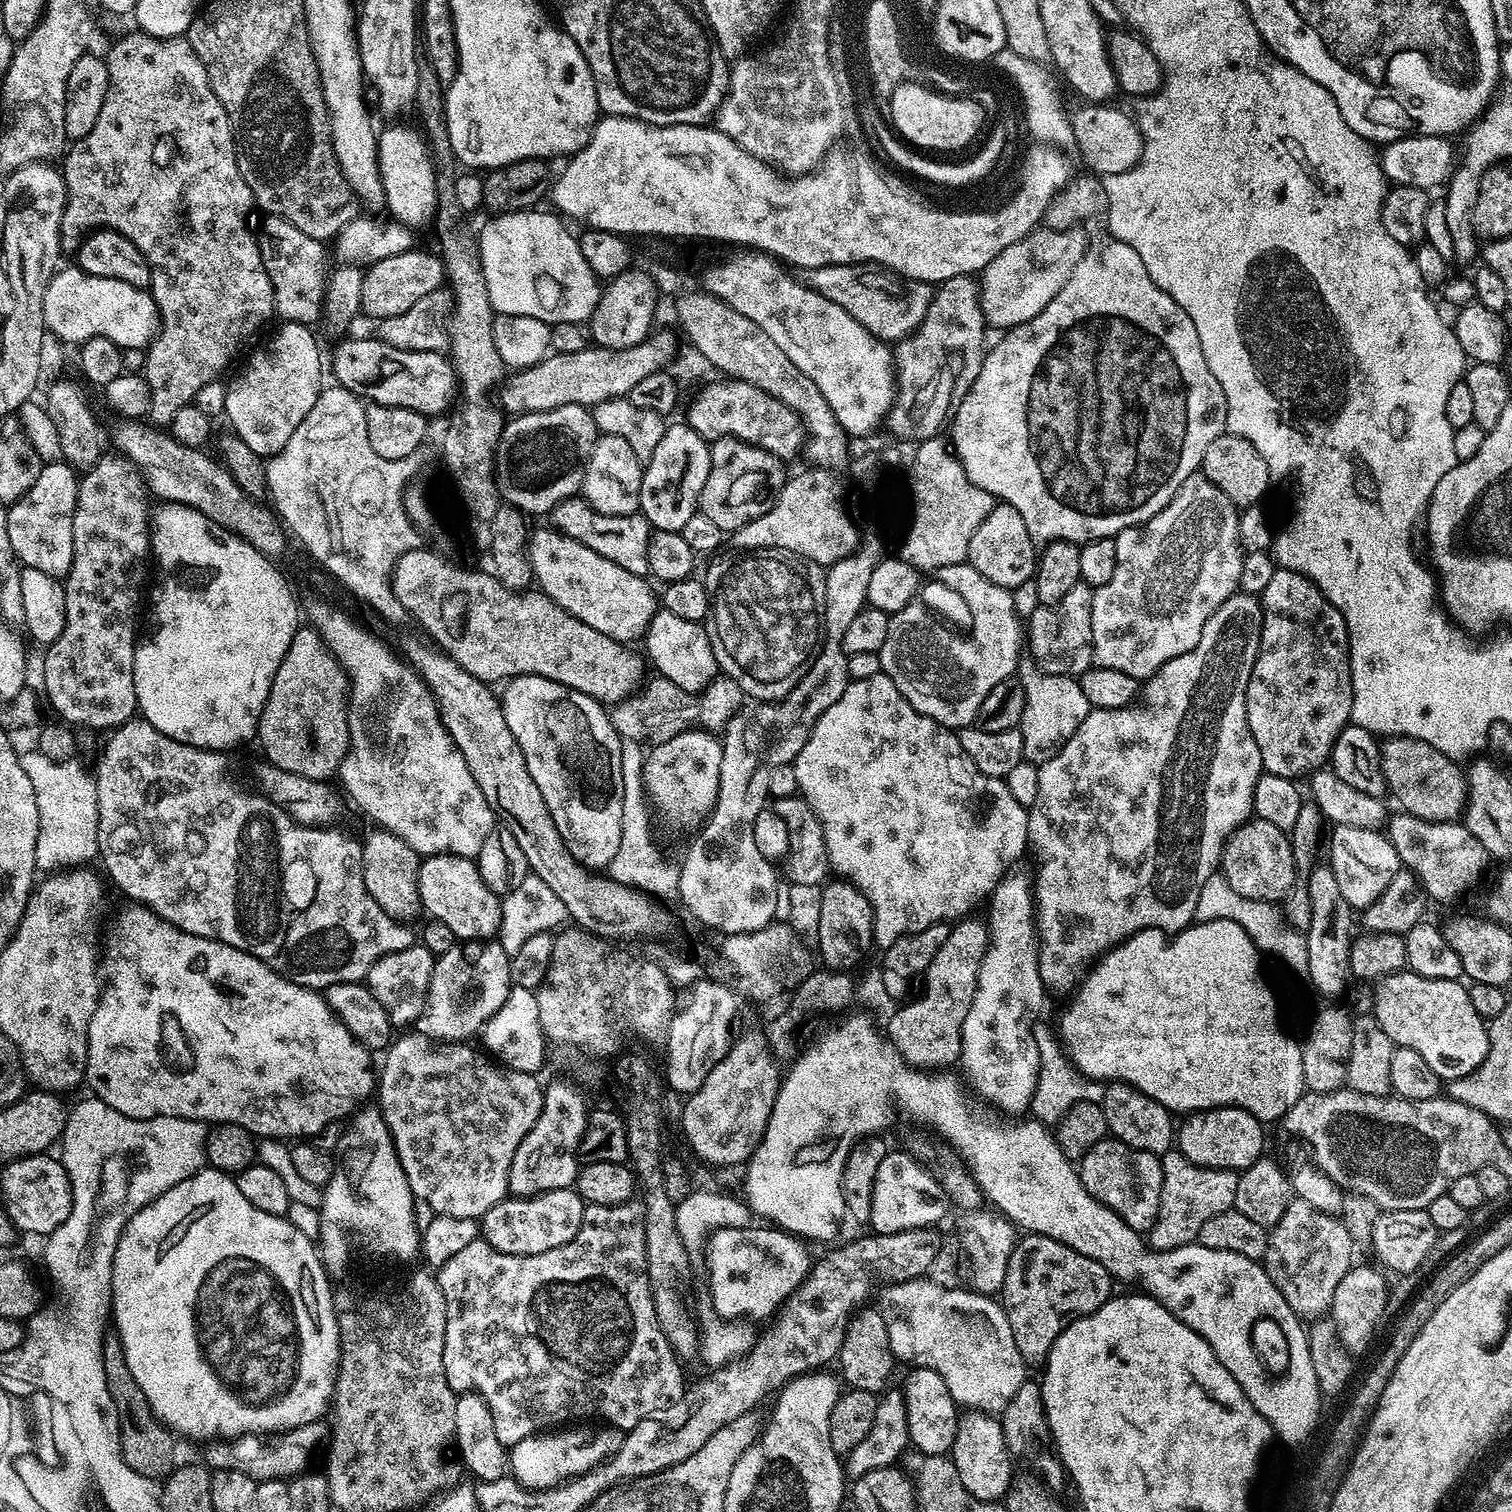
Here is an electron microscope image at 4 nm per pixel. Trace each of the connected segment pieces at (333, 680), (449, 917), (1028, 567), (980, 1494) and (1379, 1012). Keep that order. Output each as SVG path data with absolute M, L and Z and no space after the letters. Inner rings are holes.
M311 626L297 628L286 650L284 660L274 674L270 694L262 706L260 725L256 728L260 748L264 751L263 759L269 764L278 766L290 774L298 774L302 778L327 781L335 777L339 764L348 752L349 691L348 676L332 656L332 651L324 644L324 640L316 633L315 628Z
M438 854L425 856L418 874L420 903L431 919L448 926L457 941L487 940L495 937L500 928L501 897L495 896L482 882L482 874L475 859L466 856Z
M1003 502L993 503L992 509L976 530L970 534L967 563L971 564L982 578L990 578L1003 588L1014 590L1018 584L1033 579L1036 570L1038 548L1026 530L1026 522L1022 522L1022 514L1014 510L1014 506Z
M977 1410L965 1411L956 1421L956 1437L952 1442L950 1459L958 1470L958 1478L962 1478L962 1486L966 1486L974 1498L996 1502L1007 1494L1014 1475L1013 1461L1004 1441L1004 1432L1000 1429L1000 1421L995 1415Z
M1399 970L1388 973L1375 987L1376 1001L1371 1011L1378 1026L1390 1034L1397 1048L1418 1050L1441 1081L1468 1076L1486 1058L1486 1021L1474 1010L1467 987L1460 980L1435 980L1411 970Z

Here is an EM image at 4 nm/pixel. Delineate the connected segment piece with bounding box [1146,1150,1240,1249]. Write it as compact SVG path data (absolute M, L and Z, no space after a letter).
M1169 1150L1160 1156L1162 1166L1162 1198L1158 1206L1158 1218L1146 1233L1146 1240L1154 1248L1177 1248L1180 1244L1191 1244L1196 1232L1214 1214L1233 1207L1238 1194L1240 1172L1231 1168L1207 1168L1195 1164L1179 1150Z

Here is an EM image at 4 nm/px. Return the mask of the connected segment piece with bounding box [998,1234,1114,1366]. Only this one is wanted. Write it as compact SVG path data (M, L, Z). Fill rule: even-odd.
M1035 1234L1025 1235L1010 1254L1006 1278L998 1293L999 1303L1014 1336L1014 1346L1018 1346L1018 1354L1022 1354L1025 1365L1043 1365L1048 1359L1052 1343L1058 1338L1064 1325L1075 1317L1096 1312L1113 1295L1112 1284L1114 1285L1113 1277L1109 1276L1107 1270L1094 1258L1086 1258L1086 1254L1066 1246L1061 1240Z

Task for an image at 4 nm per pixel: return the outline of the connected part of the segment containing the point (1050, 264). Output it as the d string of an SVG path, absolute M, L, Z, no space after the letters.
M1042 226L1006 246L980 272L978 303L983 321L999 330L1007 330L1036 317L1081 260L1087 241L1087 237L1076 228L1051 230Z

